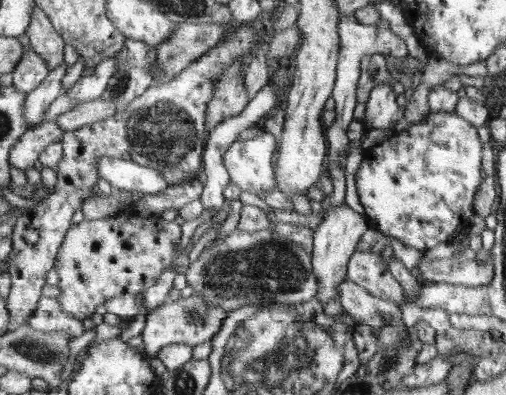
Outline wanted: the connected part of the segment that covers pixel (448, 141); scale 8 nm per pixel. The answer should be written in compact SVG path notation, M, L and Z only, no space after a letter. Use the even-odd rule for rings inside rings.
M430 112L424 120L404 129L399 133L388 136L384 142L376 145L370 150L370 153L364 158L362 166L358 169L355 177L355 185L361 205L366 211L366 215L370 218L373 226L388 237L397 238L402 245L414 247L420 252L432 249L438 243L444 243L446 239L450 239L454 233L459 233L460 229L468 229L468 217L472 217L472 197L478 191L478 185L482 181L480 177L480 141L476 137L476 129L468 124L461 116L446 112Z

